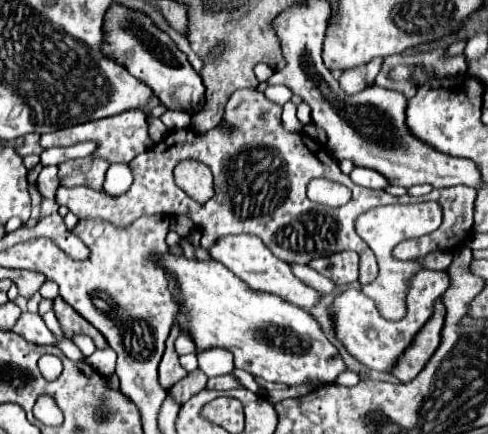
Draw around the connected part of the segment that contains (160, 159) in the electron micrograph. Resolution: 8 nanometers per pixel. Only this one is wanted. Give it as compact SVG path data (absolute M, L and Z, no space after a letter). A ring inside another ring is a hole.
M257 89L235 91L227 101L223 119L227 125L235 127L233 135L223 135L219 129L211 129L203 135L197 135L191 129L169 131L159 145L137 155L129 165L133 171L133 184L121 197L109 197L103 190L91 191L89 187L59 187L55 199L59 205L69 207L79 219L105 219L115 227L127 227L141 215L189 215L193 225L201 229L203 249L213 247L213 243L225 235L249 233L257 235L271 253L285 263L309 265L313 259L325 255L335 255L347 249L357 251L361 255L361 283L367 285L375 281L379 265L373 251L369 251L367 243L357 235L355 219L373 207L401 203L401 199L387 191L355 185L325 147L321 161L321 143L309 135L285 131L281 127L281 107L269 103ZM187 159L205 163L213 171L215 195L203 205L185 195L185 191L173 181L175 165ZM315 177L347 185L353 191L351 201L337 209L309 201L305 187Z

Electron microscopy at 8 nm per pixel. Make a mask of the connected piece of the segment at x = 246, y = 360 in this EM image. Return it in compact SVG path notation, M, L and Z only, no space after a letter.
M167 253L159 259L165 271L173 271L181 287L179 327L189 331L197 349L225 347L235 355L235 367L265 381L299 385L309 381L335 381L347 371L337 347L327 339L315 317L281 297L251 289L217 261L191 261Z

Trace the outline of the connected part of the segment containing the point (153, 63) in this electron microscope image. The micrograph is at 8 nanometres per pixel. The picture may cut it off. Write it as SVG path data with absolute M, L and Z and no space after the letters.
M113 3L113 7L107 9L105 13L103 31L105 31L105 45L103 45L105 55L111 55L119 63L125 63L129 73L145 81L167 109L179 109L187 111L189 115L195 115L203 107L205 85L201 77L195 73L185 53L181 53L173 45L169 35L159 31L149 17Z

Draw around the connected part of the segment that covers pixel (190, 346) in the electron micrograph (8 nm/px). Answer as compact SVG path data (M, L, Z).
M179 333L177 337L177 353L185 355L185 353L195 353L195 343L187 333Z

